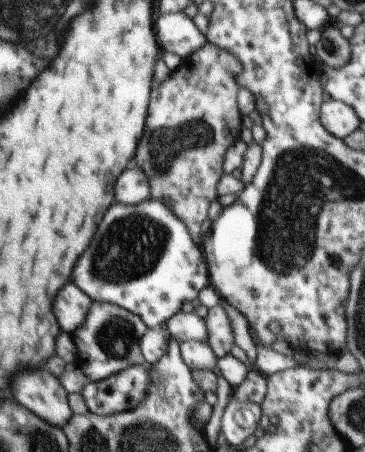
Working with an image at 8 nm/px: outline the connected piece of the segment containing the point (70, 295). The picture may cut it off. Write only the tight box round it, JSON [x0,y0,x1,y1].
[53,284,91,332]

